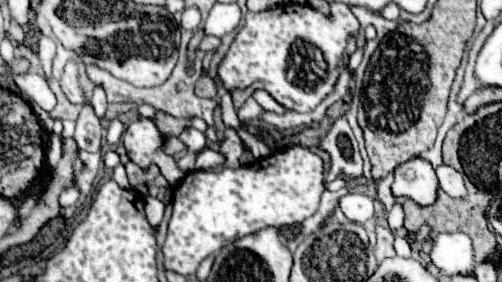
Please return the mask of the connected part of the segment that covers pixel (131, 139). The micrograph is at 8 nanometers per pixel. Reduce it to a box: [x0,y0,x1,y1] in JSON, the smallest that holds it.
[122,119,164,169]

